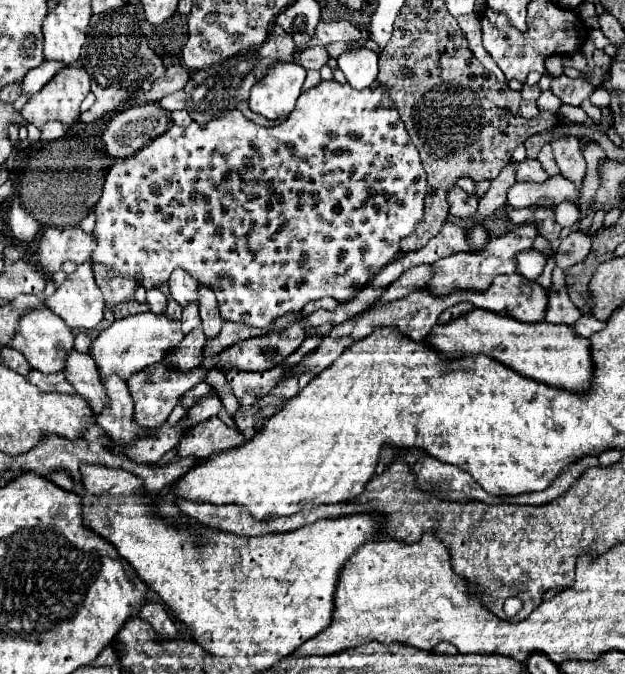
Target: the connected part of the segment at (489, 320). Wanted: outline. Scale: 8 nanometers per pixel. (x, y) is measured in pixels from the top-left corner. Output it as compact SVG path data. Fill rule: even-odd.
M473 309L471 313L447 325L437 323L431 333L427 335L429 345L447 359L485 353L525 377L549 383L559 389L567 389L571 393L585 393L591 387L593 357L589 349L589 339L577 335L573 325L553 325L545 321L529 325L523 321L513 321L513 317L505 317L503 313Z

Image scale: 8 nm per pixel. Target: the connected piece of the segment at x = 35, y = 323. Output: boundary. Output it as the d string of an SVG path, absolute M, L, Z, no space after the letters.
M45 307L45 309L27 309L23 313L21 323L15 331L15 337L9 341L9 347L23 353L23 357L27 359L27 363L33 369L37 369L45 375L53 375L53 373L65 371L65 361L67 361L69 353L73 351L73 341L75 341L75 335L65 325L65 321L61 321L61 317L57 317L55 313L51 313Z

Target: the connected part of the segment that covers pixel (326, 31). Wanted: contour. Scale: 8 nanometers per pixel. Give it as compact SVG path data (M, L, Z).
M333 21L333 23L319 23L315 37L309 41L311 45L329 45L335 41L353 41L353 23L349 21Z

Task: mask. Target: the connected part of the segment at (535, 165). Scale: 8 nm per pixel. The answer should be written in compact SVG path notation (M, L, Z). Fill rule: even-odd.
M525 159L517 167L517 181L529 181L529 183L543 183L547 181L547 171L541 167L539 161Z

